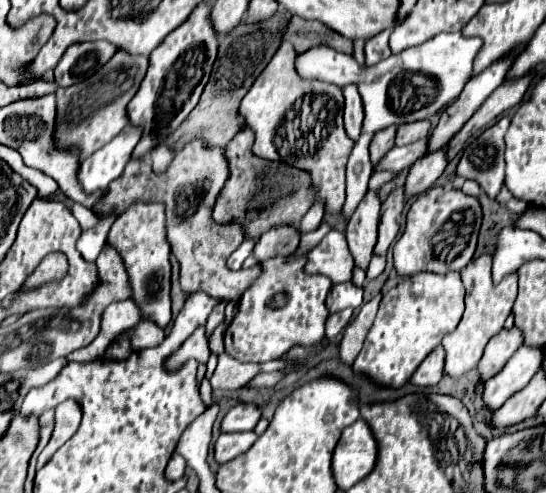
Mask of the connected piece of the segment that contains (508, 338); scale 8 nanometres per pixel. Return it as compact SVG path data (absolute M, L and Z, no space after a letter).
M517 327L509 331L503 329L501 333L497 333L497 337L493 337L487 343L485 353L477 365L481 381L487 381L493 375L497 375L521 345L523 345L523 335Z

